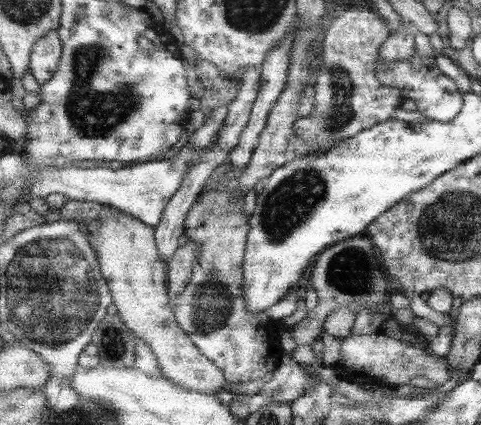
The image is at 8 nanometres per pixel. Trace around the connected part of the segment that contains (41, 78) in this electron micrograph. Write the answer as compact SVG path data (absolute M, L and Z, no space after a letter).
M60 29L52 30L35 44L32 56L31 71L41 85L47 85L55 78L64 54L64 43Z

